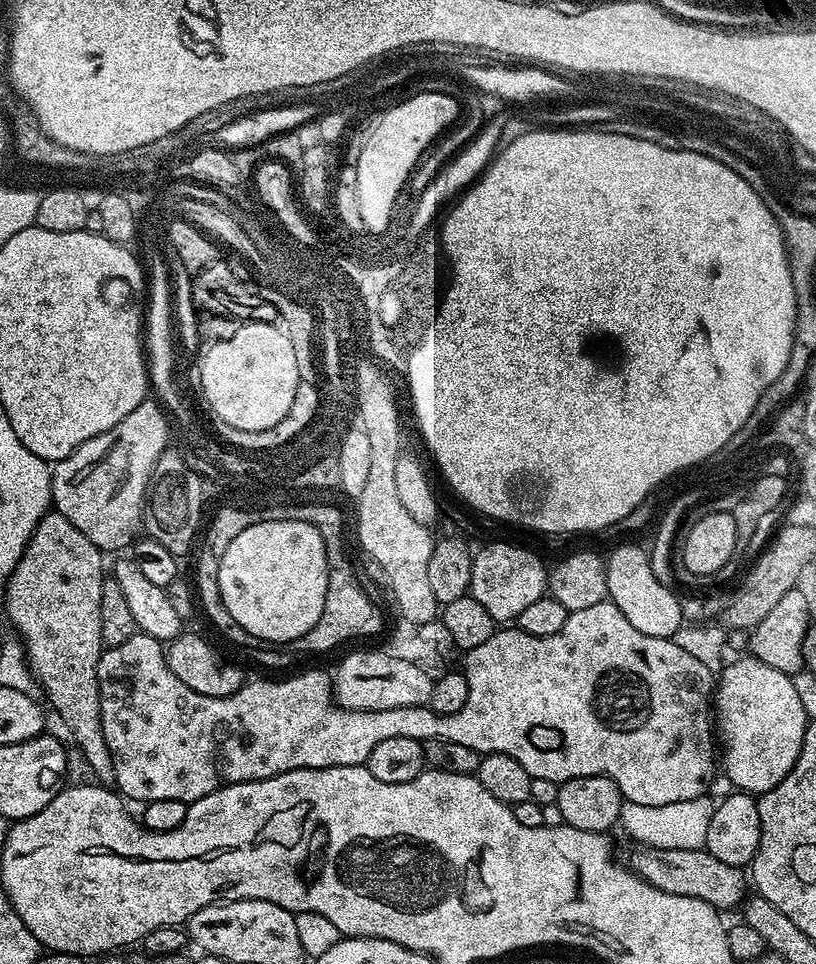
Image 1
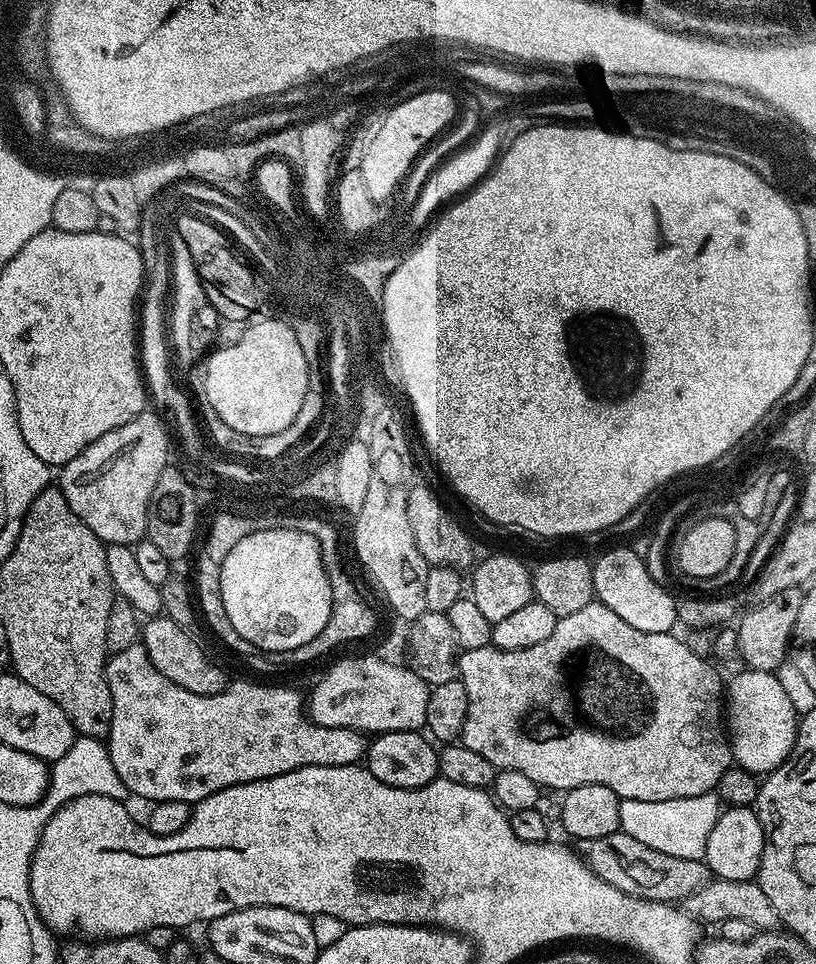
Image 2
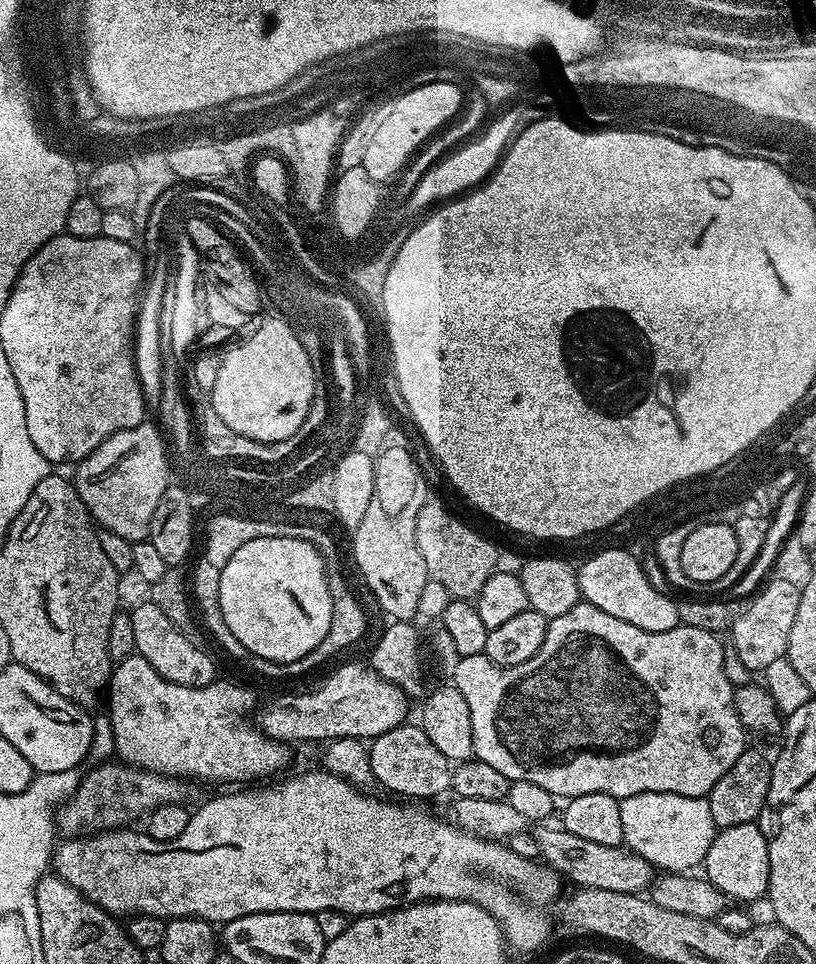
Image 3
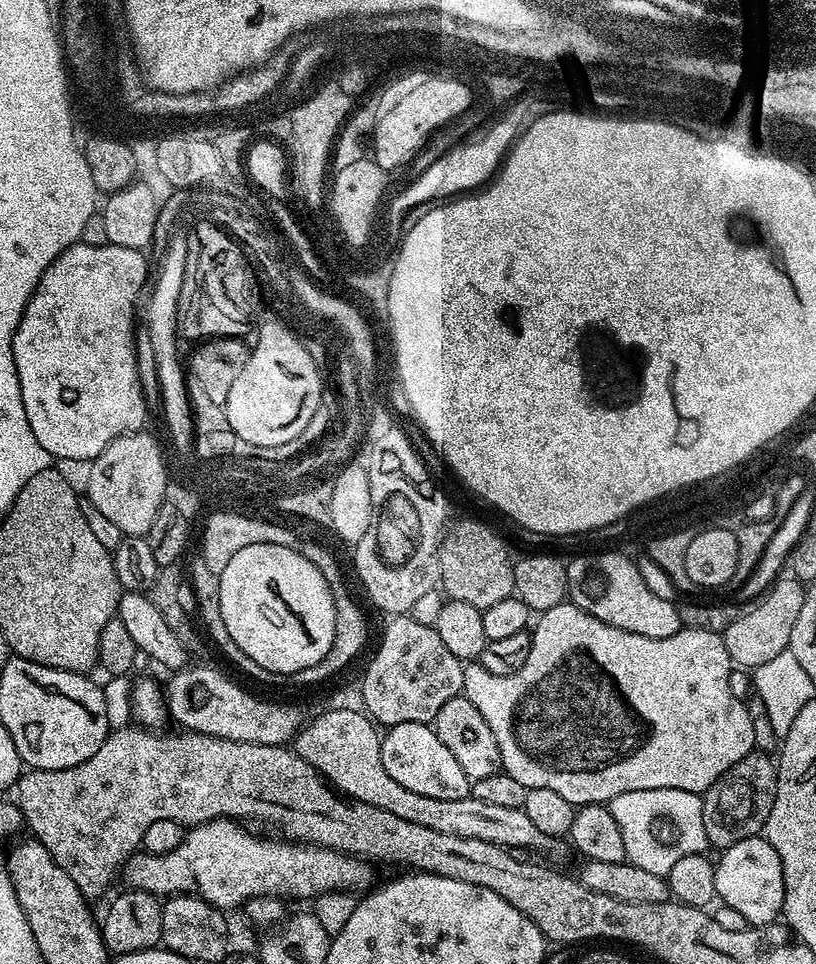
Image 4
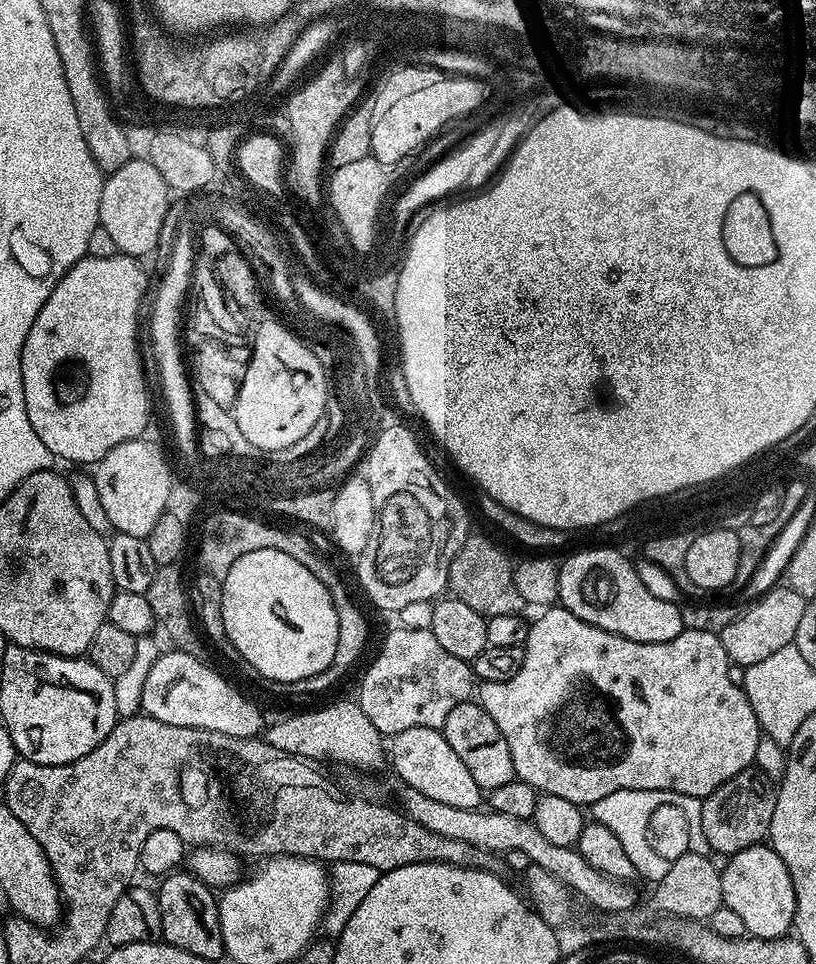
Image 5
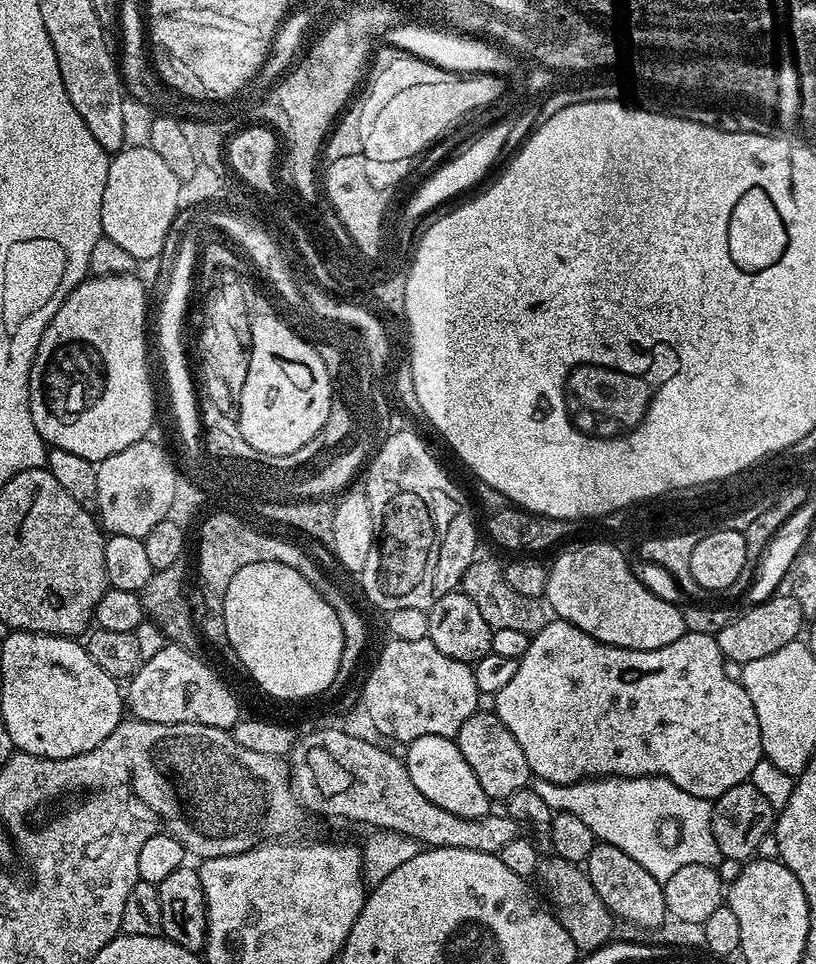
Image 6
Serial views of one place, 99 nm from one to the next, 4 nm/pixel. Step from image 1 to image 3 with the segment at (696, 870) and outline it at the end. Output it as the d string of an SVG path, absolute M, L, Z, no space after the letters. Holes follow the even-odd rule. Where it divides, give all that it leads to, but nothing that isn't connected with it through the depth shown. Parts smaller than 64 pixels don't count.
M562 826L544 828L541 832L537 831L535 837L540 847L540 856L543 863L547 864L557 876L563 878L567 883L569 880L572 886L576 888L597 888L598 890L618 890L619 892L644 894L649 891L654 879L652 864L646 862L646 858L642 858L636 852L629 852L627 847L611 848L610 846L602 846L598 842L590 842L587 838L578 838L576 835L570 834Z

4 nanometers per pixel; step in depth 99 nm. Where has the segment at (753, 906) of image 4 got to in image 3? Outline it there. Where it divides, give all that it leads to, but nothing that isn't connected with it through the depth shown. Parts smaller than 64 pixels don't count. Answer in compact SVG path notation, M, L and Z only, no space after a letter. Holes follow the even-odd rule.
M753 822L719 829L714 842L710 842L710 850L706 850L702 872L713 886L718 890L722 890L725 896L729 898L737 896L740 899L737 901L748 902L744 900L756 900L759 896L760 899L767 897L768 883L770 882L770 854L759 823Z

